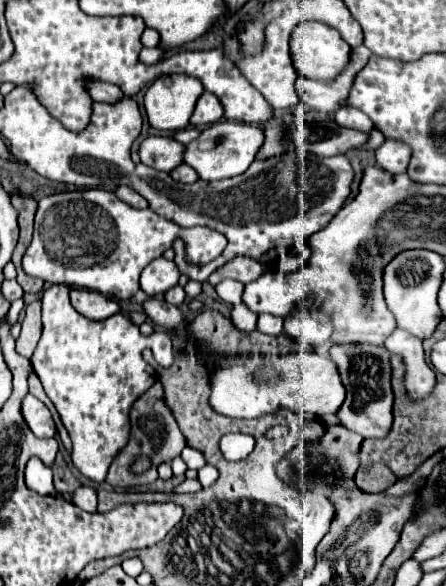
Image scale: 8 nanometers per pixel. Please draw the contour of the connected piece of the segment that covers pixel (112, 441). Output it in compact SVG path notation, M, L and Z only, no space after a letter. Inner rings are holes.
M53 284L45 290L43 336L31 356L31 366L41 384L45 382L45 394L55 404L61 422L73 440L73 466L95 482L105 480L111 458L127 444L131 404L157 380L155 370L141 356L145 349L153 350L153 356L161 366L173 362L173 344L167 332L143 335L137 324L123 312L103 322L87 320L71 306L67 286ZM51 342L57 342L57 352L47 350L53 346Z

